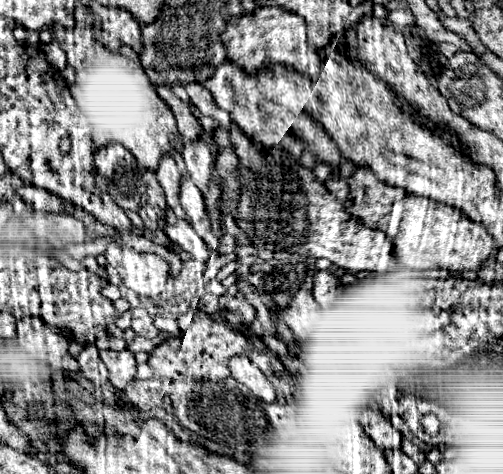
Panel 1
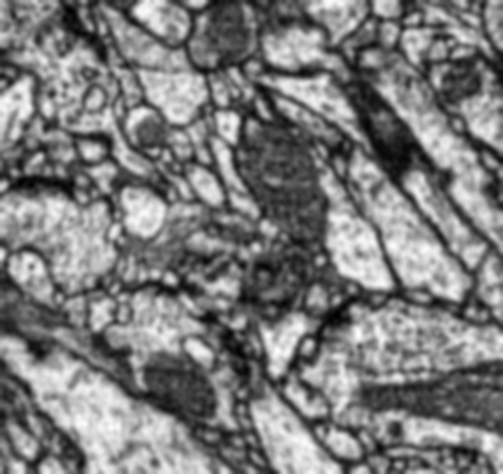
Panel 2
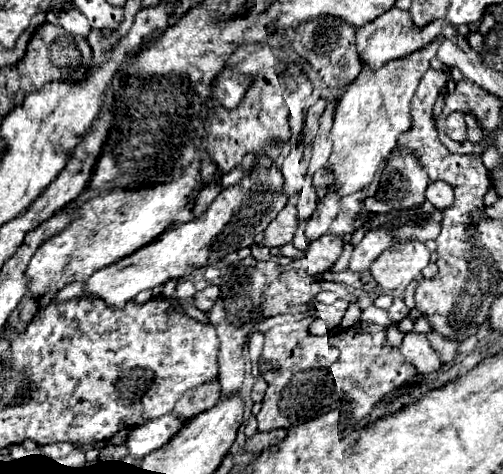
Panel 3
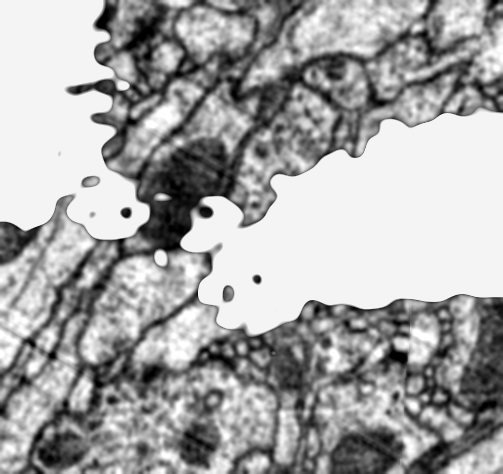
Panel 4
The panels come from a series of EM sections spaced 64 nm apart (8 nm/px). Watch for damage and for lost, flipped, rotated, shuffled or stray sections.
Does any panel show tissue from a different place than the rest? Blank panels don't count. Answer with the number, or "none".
none

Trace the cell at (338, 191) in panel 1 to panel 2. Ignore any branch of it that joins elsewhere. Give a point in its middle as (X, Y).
(340, 163)

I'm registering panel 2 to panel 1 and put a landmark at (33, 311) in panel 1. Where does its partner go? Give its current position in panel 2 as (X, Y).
(34, 250)

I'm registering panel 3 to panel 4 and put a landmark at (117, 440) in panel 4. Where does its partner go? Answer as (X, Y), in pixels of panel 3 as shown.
(49, 380)

